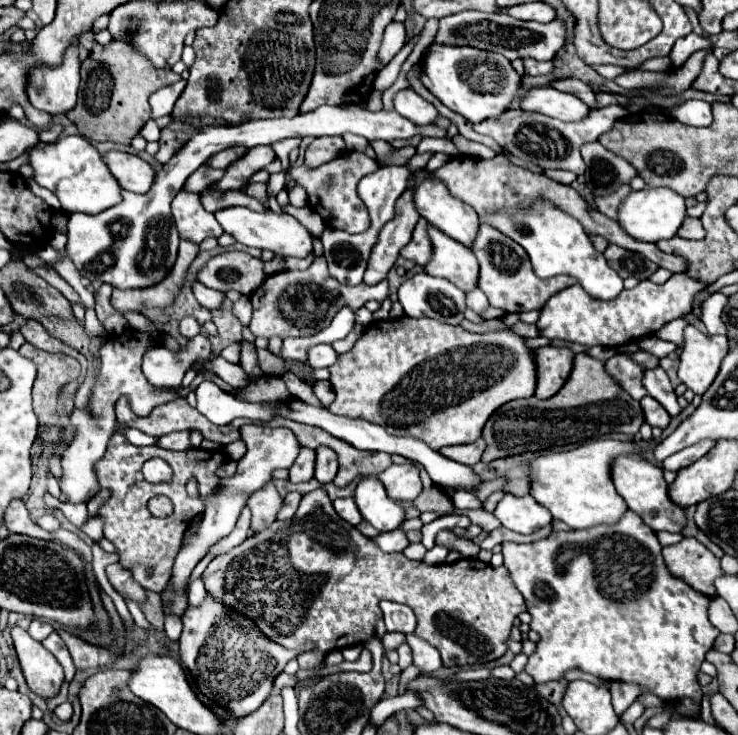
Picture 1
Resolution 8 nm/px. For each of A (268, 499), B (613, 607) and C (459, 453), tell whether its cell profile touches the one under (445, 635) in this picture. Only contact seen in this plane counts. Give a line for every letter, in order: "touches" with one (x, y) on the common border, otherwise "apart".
A: touches (265, 528)
B: touches (516, 586)
C: apart

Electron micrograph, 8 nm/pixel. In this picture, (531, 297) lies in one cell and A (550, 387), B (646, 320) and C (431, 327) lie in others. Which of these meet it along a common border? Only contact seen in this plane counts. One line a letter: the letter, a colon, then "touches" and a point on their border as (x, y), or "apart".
A: apart
B: touches (556, 293)
C: apart

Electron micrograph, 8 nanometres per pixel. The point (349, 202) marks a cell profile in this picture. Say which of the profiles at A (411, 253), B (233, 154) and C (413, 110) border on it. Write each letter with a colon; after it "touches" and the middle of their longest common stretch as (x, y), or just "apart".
A: apart
B: apart
C: apart

